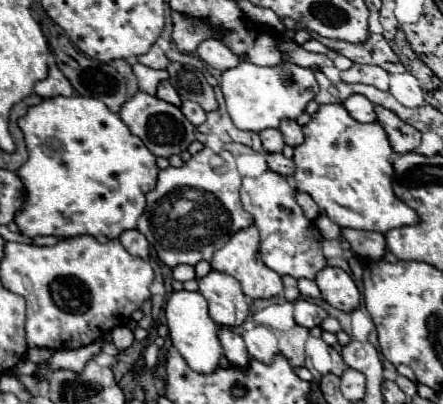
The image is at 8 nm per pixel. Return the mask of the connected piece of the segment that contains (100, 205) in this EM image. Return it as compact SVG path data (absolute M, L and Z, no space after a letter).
M54 96L32 106L26 116L18 120L24 132L28 162L18 170L20 180L28 188L28 200L24 202L24 212L16 216L16 224L24 236L58 236L76 238L82 234L94 236L98 242L108 242L118 238L120 232L136 228L138 218L146 208L146 194L156 188L158 172L156 156L148 152L138 136L112 112L102 100L86 96Z

